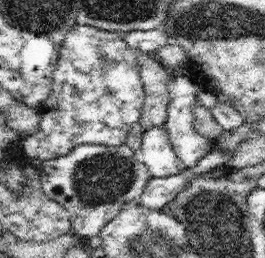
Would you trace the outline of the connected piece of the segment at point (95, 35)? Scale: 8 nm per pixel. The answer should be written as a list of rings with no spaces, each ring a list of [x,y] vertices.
[[[75,25],[72,31],[64,36],[57,68],[53,73],[51,94],[39,109],[41,113],[39,131],[18,142],[19,148],[24,151],[24,157],[45,161],[67,155],[81,143],[100,143],[115,147],[125,144],[133,123],[140,121],[145,100],[140,68],[136,61],[138,53],[139,51],[129,47],[117,32]]]

